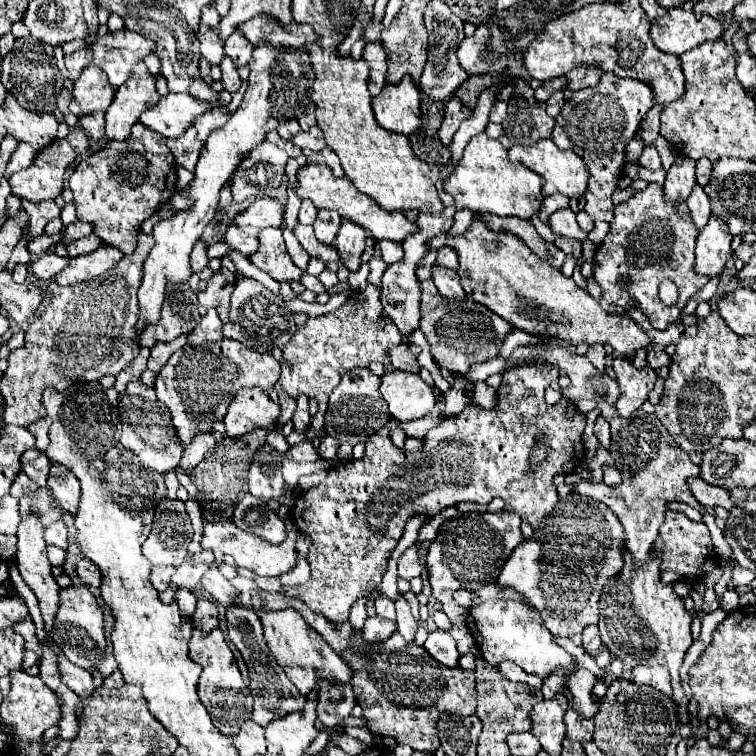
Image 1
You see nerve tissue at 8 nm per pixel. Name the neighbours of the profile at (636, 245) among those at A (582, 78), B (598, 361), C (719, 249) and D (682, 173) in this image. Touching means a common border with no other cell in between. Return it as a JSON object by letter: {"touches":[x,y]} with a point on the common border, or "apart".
{"A":"apart","B":"apart","C":{"touches":[694,258]},"D":{"touches":[669,201]}}

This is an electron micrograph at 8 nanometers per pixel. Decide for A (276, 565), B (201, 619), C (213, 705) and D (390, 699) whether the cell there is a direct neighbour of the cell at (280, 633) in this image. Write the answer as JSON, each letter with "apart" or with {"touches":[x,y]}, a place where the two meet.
{"A":"apart","B":"apart","C":"apart","D":{"touches":[307,624]}}

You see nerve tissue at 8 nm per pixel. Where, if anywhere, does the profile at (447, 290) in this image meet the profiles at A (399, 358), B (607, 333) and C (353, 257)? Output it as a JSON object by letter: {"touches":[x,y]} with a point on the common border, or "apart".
{"A":"apart","B":{"touches":[460,284]},"C":"apart"}

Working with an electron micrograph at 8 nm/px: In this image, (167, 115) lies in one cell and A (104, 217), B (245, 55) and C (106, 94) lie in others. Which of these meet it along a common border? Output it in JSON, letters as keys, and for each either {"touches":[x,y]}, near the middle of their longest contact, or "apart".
{"A":{"touches":[152,130]},"B":"apart","C":"apart"}

